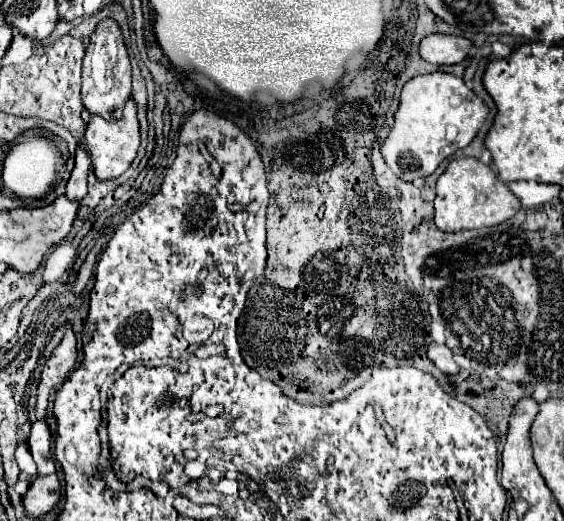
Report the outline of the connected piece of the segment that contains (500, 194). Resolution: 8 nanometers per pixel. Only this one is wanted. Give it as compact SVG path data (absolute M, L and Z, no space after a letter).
M459 157L451 161L445 173L437 179L435 197L435 225L443 231L463 231L499 225L521 209L521 201L509 191L509 187L497 179L489 165L483 165L475 157Z

